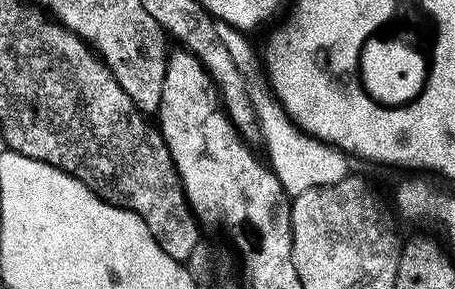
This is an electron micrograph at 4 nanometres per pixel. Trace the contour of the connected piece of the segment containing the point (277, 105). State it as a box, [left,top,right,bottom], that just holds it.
[217,22,350,197]

